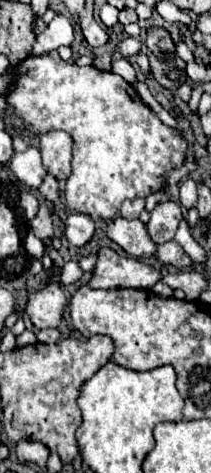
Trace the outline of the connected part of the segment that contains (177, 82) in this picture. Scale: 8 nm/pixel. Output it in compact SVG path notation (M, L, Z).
M164 29L148 31L146 47L152 73L162 87L176 91L182 83L188 81L186 63L176 55L174 43Z

